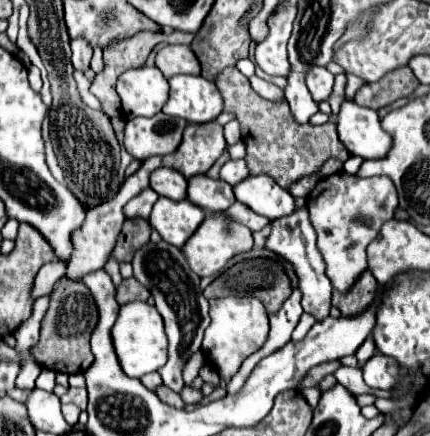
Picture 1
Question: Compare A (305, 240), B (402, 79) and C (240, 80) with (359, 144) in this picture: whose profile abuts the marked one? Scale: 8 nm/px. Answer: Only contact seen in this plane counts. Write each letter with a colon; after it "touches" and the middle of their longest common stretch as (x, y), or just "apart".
A: apart
B: touches (364, 105)
C: touches (341, 140)

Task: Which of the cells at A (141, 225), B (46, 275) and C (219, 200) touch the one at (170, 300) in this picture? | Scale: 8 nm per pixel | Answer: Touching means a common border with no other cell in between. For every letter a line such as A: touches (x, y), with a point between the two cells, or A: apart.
A: touches (137, 249)
B: apart
C: apart

